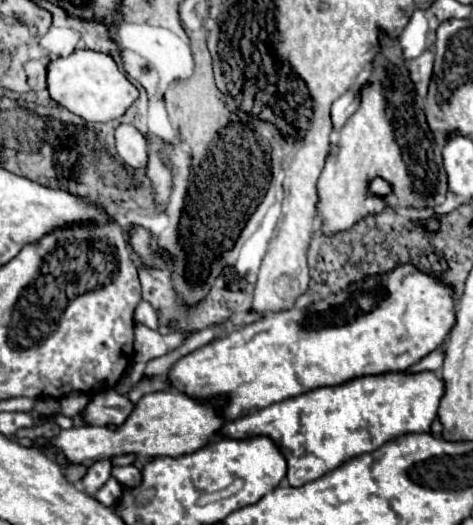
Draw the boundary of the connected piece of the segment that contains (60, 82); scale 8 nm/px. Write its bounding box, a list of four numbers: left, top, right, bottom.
[48,50,138,122]

